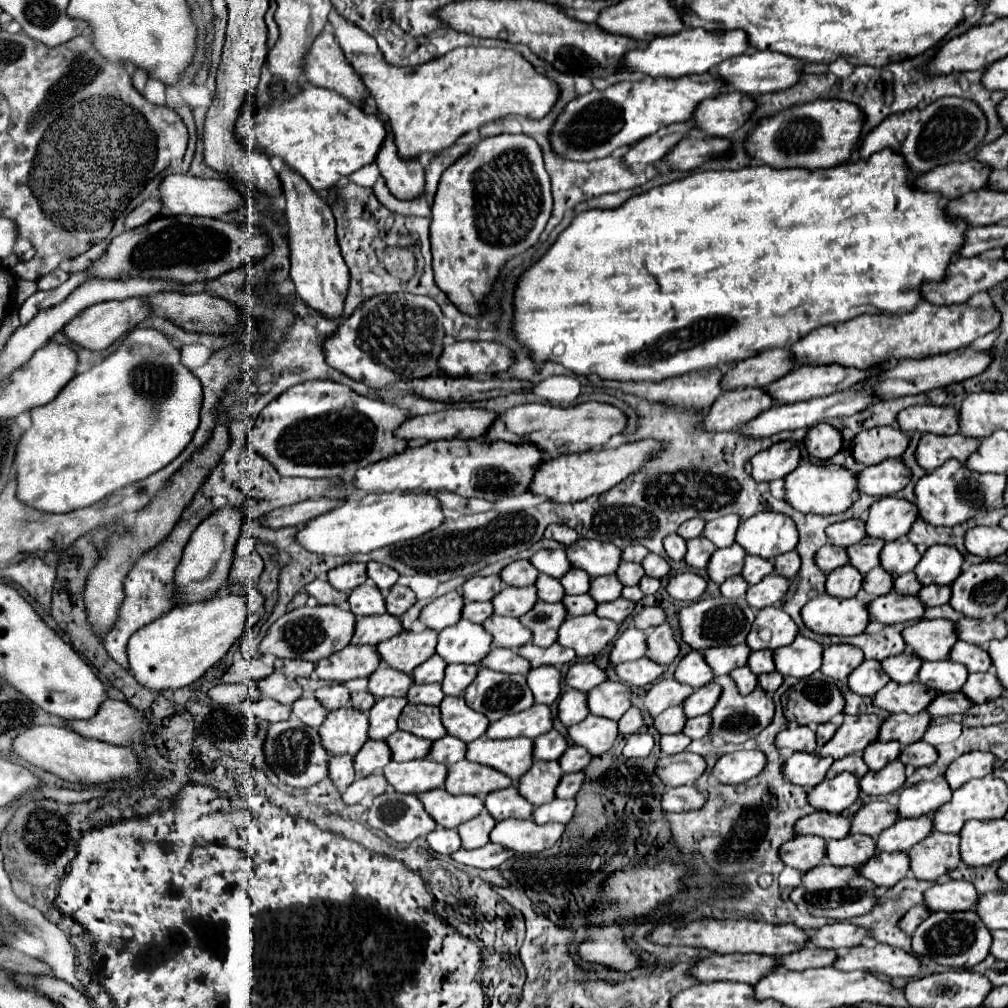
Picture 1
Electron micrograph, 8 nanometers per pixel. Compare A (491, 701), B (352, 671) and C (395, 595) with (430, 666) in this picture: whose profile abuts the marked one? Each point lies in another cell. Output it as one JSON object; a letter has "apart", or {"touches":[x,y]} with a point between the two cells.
{"A":"apart","B":"apart","C":"apart"}

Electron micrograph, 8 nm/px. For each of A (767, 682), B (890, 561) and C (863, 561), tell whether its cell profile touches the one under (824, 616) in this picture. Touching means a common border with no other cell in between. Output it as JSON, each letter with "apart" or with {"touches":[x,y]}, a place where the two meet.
{"A":"apart","B":"apart","C":"apart"}

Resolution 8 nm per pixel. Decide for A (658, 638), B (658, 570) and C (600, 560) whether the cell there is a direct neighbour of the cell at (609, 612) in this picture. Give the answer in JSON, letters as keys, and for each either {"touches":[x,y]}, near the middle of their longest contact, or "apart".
{"A":"apart","B":"apart","C":"apart"}

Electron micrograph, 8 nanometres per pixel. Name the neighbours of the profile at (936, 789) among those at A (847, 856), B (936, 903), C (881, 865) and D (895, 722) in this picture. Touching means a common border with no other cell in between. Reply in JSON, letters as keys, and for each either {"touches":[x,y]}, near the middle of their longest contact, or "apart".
{"A":"apart","B":"apart","C":"apart","D":"apart"}

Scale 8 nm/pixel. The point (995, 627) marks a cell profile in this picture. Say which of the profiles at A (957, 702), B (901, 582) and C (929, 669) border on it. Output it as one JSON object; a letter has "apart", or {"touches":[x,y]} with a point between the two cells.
{"A":"apart","B":"apart","C":"apart"}

